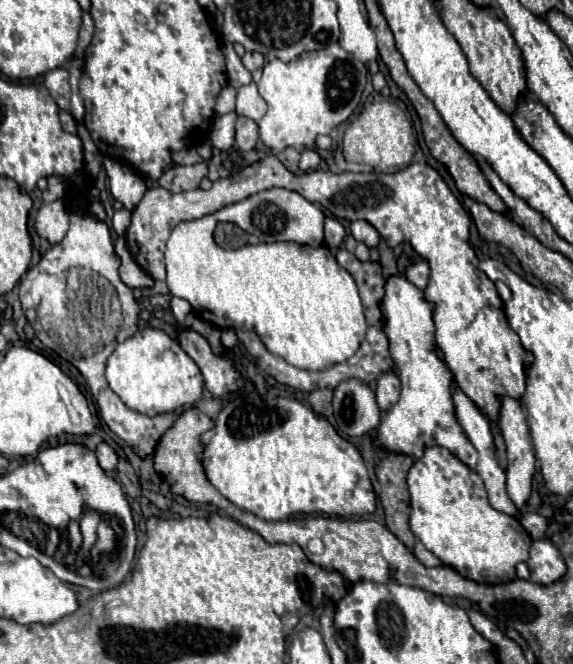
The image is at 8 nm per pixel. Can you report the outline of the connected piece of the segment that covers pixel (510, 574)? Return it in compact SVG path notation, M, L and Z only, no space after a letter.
M427 446L423 456L415 460L409 468L407 484L410 492L409 524L411 531L427 550L431 550L443 566L455 568L461 576L475 580L479 584L503 584L515 580L515 566L529 560L529 536L521 524L509 524L511 518L503 512L491 508L483 480L477 472L467 468L459 458L455 458L443 446Z

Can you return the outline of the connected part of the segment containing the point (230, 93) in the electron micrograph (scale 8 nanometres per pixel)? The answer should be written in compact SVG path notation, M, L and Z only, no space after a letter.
M227 82L217 96L217 104L215 104L215 114L217 116L235 110L235 94L237 94L237 90Z

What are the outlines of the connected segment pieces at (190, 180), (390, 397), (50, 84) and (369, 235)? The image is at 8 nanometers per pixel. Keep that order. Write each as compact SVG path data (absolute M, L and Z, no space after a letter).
M193 164L193 166L171 166L163 172L159 178L159 186L167 188L169 192L185 192L185 190L195 190L199 188L201 178L207 176L207 166Z
M385 372L377 378L375 396L381 410L387 410L389 406L393 406L399 400L399 392L401 392L401 382L395 372Z
M59 68L59 70L45 74L45 86L49 88L51 94L59 94L55 96L55 102L59 104L59 108L69 112L69 74L67 70Z
M355 220L351 222L351 234L357 242L363 242L367 248L377 248L379 244L379 234L371 224L365 224L365 220Z

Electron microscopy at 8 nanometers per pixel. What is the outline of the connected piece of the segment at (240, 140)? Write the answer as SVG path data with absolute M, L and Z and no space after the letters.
M239 116L237 118L237 134L235 134L235 142L241 150L253 150L255 144L259 140L259 128L255 124L255 120Z

